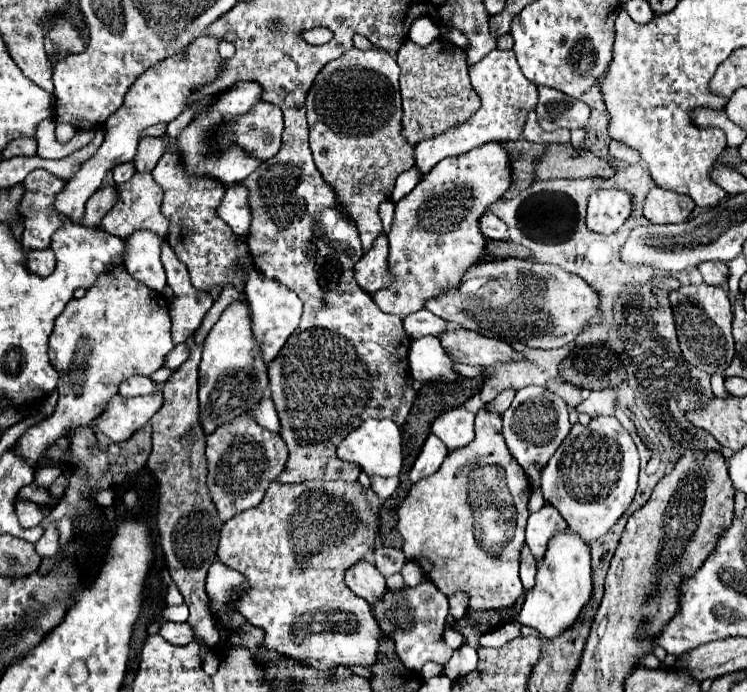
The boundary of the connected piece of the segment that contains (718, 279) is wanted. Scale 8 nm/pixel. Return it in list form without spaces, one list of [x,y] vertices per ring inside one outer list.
[[[708,261],[704,265],[698,265],[698,271],[704,277],[706,285],[724,285],[728,283],[728,265],[722,261]]]

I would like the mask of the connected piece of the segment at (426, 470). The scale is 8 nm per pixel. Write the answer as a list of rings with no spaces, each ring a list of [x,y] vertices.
[[[430,434],[424,443],[424,447],[422,447],[422,453],[418,455],[418,459],[410,471],[410,481],[416,483],[416,481],[436,473],[446,455],[448,455],[446,445],[434,434]]]

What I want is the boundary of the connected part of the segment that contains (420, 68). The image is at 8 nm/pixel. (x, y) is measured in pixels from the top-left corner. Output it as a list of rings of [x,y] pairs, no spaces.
[[[446,39],[434,41],[428,49],[420,49],[418,45],[412,45],[412,41],[406,41],[400,47],[396,61],[402,67],[402,137],[410,145],[418,145],[424,139],[446,133],[450,127],[466,123],[480,109],[480,97],[476,97],[476,91],[470,85],[464,49],[450,45]]]

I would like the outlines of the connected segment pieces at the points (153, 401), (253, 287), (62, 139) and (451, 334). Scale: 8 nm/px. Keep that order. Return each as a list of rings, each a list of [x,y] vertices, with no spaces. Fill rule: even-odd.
[[[162,391],[156,393],[156,397],[144,395],[126,399],[122,395],[114,395],[92,425],[98,427],[110,441],[124,443],[150,421],[150,417],[160,409],[160,405]]]
[[[252,269],[252,273],[248,273],[244,291],[248,295],[252,333],[260,347],[260,357],[268,365],[270,361],[276,359],[276,355],[284,347],[286,339],[296,331],[300,315],[302,315],[302,301],[290,289],[284,289],[284,285],[276,285],[276,281],[264,281],[264,277],[260,277],[260,273],[256,273],[256,269]]]
[[[58,123],[55,128],[55,135],[60,143],[68,143],[74,137],[77,129],[69,123]]]
[[[456,329],[446,331],[440,335],[444,349],[456,363],[468,363],[468,365],[496,365],[496,363],[512,363],[512,361],[524,361],[522,353],[518,353],[508,343],[484,337],[476,331],[468,329]]]

